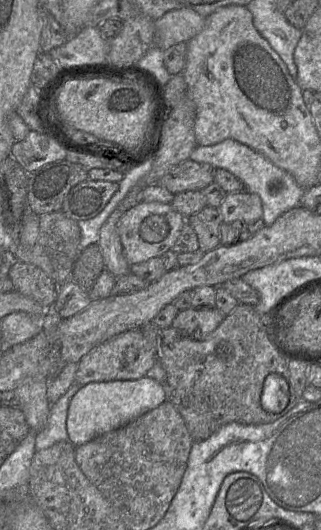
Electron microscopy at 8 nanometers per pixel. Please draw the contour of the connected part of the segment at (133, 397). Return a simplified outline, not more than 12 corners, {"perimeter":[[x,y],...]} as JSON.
{"perimeter":[[151,376],[91,382],[69,403],[82,445],[167,400]]}

